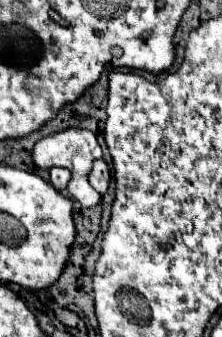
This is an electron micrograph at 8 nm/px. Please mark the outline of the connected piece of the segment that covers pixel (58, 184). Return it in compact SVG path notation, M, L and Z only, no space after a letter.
M52 167L52 169L50 169L50 183L52 183L58 191L64 191L70 179L72 179L72 175L70 175L70 171L68 171L66 167Z

